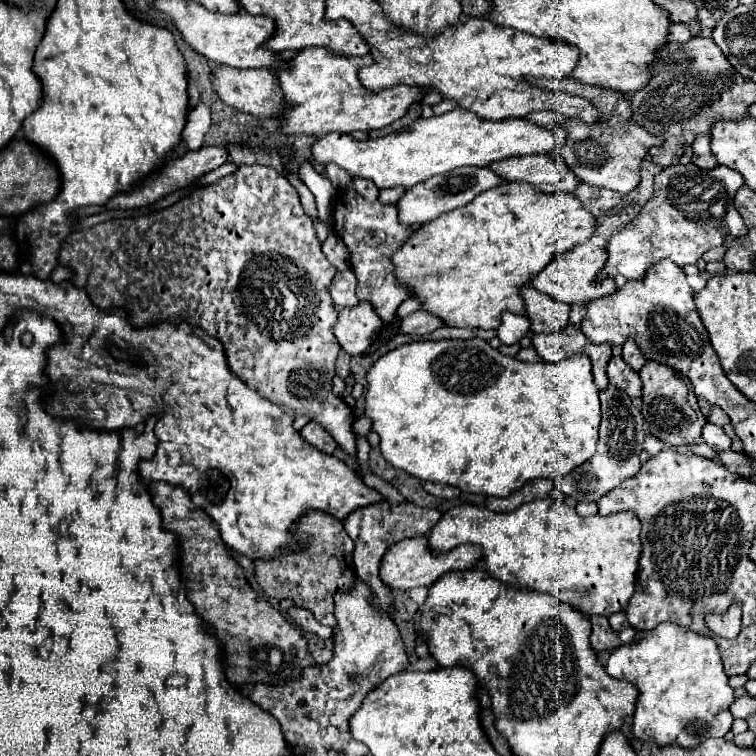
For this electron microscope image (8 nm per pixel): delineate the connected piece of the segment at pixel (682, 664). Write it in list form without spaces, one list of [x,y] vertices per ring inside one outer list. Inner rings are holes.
[[[666,622],[654,630],[642,632],[638,642],[622,644],[610,652],[606,672],[612,678],[626,680],[640,690],[634,712],[634,734],[660,748],[678,744],[696,748],[706,738],[722,738],[732,728],[730,704],[734,692],[722,668],[718,644],[710,636],[696,634],[678,624]]]

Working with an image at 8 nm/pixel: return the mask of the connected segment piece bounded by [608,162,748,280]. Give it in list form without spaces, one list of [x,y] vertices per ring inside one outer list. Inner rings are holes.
[[[690,164],[668,166],[656,176],[652,200],[642,208],[640,216],[632,220],[622,232],[616,232],[608,244],[608,266],[626,280],[642,280],[656,262],[670,258],[678,266],[696,264],[702,254],[714,246],[722,246],[726,236],[746,234],[746,226],[734,208],[734,196],[744,184],[738,172],[716,166],[702,170]],[[718,200],[718,218],[716,204]]]

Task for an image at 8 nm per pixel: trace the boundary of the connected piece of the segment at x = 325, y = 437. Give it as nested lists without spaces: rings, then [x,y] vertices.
[[[308,422],[308,424],[300,430],[300,434],[302,434],[302,438],[304,438],[306,442],[310,442],[312,446],[316,446],[318,450],[322,450],[322,452],[326,452],[326,454],[332,454],[334,448],[338,446],[338,444],[334,442],[334,438],[332,438],[320,424],[316,424],[316,422]]]

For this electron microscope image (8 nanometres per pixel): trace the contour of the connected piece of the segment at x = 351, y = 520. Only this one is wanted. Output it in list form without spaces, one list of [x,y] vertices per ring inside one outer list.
[[[386,500],[378,502],[374,506],[366,506],[360,508],[356,512],[352,512],[346,520],[344,520],[344,530],[348,532],[348,536],[354,540],[356,548],[354,548],[354,566],[356,566],[356,576],[370,588],[372,598],[370,604],[374,606],[374,610],[378,612],[392,612],[394,610],[394,600],[390,596],[390,588],[380,580],[378,570],[380,570],[380,562],[382,556],[386,554],[386,550],[406,538],[414,538],[414,536],[422,536],[426,532],[430,532],[430,528],[440,520],[440,512],[438,510],[430,510],[430,508],[418,508],[410,502],[400,504],[400,506],[390,506]]]

